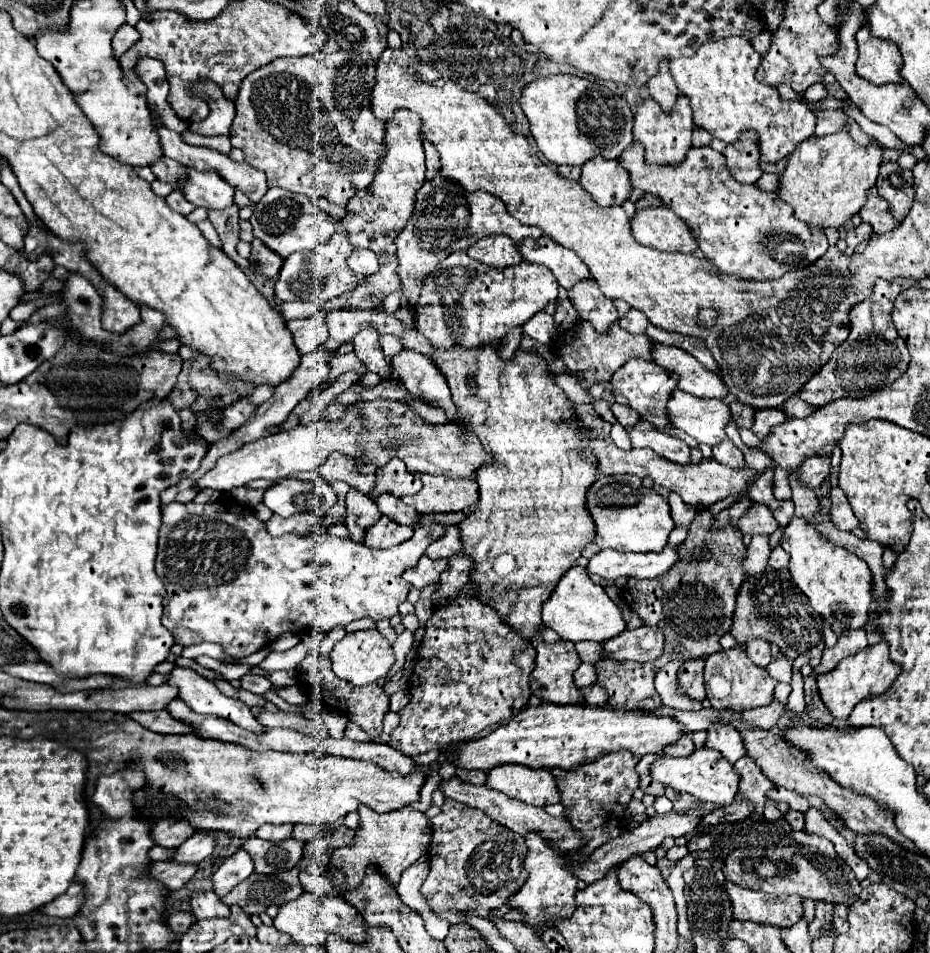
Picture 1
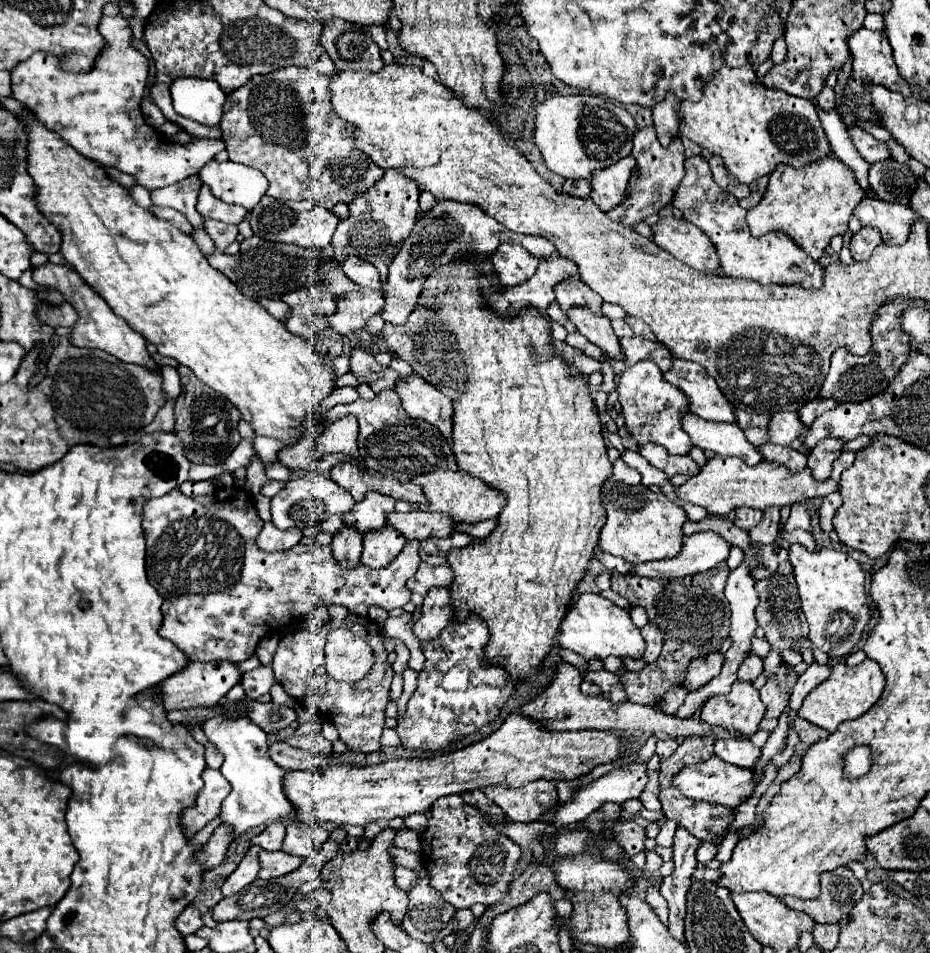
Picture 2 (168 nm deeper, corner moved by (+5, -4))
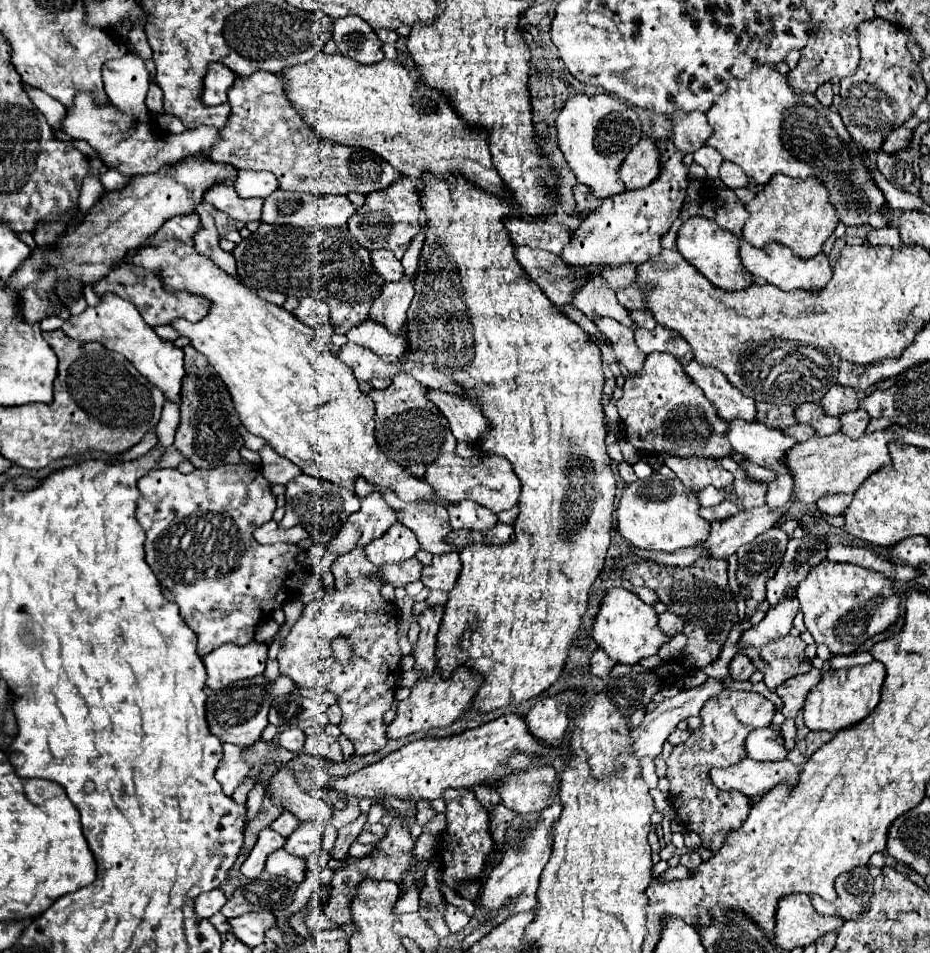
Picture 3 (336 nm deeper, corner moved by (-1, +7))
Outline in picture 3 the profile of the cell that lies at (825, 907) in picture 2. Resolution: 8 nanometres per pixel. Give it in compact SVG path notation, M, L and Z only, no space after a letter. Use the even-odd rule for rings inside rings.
M867 867L853 869L851 873L841 875L835 881L837 899L833 903L823 901L821 897L811 895L815 909L823 915L837 915L843 919L859 919L865 905L873 895L873 877L869 875Z

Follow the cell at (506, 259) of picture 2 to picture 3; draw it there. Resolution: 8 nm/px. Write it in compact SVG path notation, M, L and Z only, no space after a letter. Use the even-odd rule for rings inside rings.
M515 247L515 255L527 275L543 289L543 293L553 301L557 307L571 305L573 293L585 285L591 277L587 269L571 267L563 263L561 257L555 257L541 249L527 249Z

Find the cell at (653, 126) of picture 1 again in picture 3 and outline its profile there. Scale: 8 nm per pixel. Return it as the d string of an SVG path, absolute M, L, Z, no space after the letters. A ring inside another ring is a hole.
M659 141L661 151L661 175L645 189L625 191L615 197L607 197L601 207L593 209L591 215L579 225L573 241L563 249L561 257L569 265L591 269L601 273L599 265L619 267L625 263L645 263L661 253L661 239L671 229L673 221L685 201L687 189L687 167L683 165L683 153L675 149L671 141Z

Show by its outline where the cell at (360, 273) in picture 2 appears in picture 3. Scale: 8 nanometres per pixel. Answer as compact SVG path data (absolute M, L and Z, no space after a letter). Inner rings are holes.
M385 249L371 251L371 257L373 257L373 265L377 273L385 281L399 281L403 277L403 265L391 251L385 251Z

